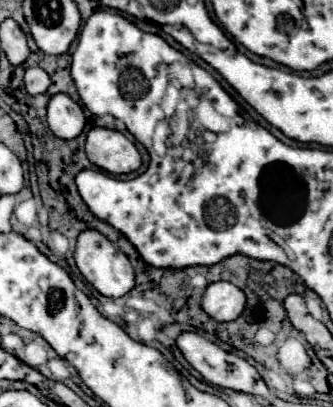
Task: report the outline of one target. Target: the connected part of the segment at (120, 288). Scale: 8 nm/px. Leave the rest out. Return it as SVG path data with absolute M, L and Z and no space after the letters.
M87 230L81 232L77 238L77 248L73 252L75 256L75 264L79 268L79 272L87 278L87 282L91 282L103 296L111 296L111 298L121 298L127 292L131 292L131 288L135 286L135 274L133 274L133 266L127 260L127 256L117 250L103 234L95 232L95 230Z

